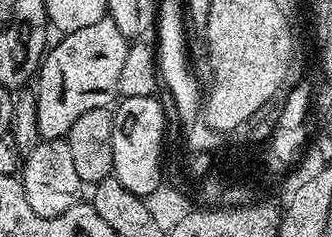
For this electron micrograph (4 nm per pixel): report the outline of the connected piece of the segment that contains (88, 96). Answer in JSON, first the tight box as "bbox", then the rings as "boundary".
{"bbox":[35,18,131,140],"boundary":[[[110,18],[95,22],[95,26],[83,26],[78,32],[64,33],[60,39],[54,48],[52,45],[46,51],[35,77],[37,121],[42,140],[68,137],[71,126],[87,110],[109,108],[118,99],[119,78],[131,45]]]}

